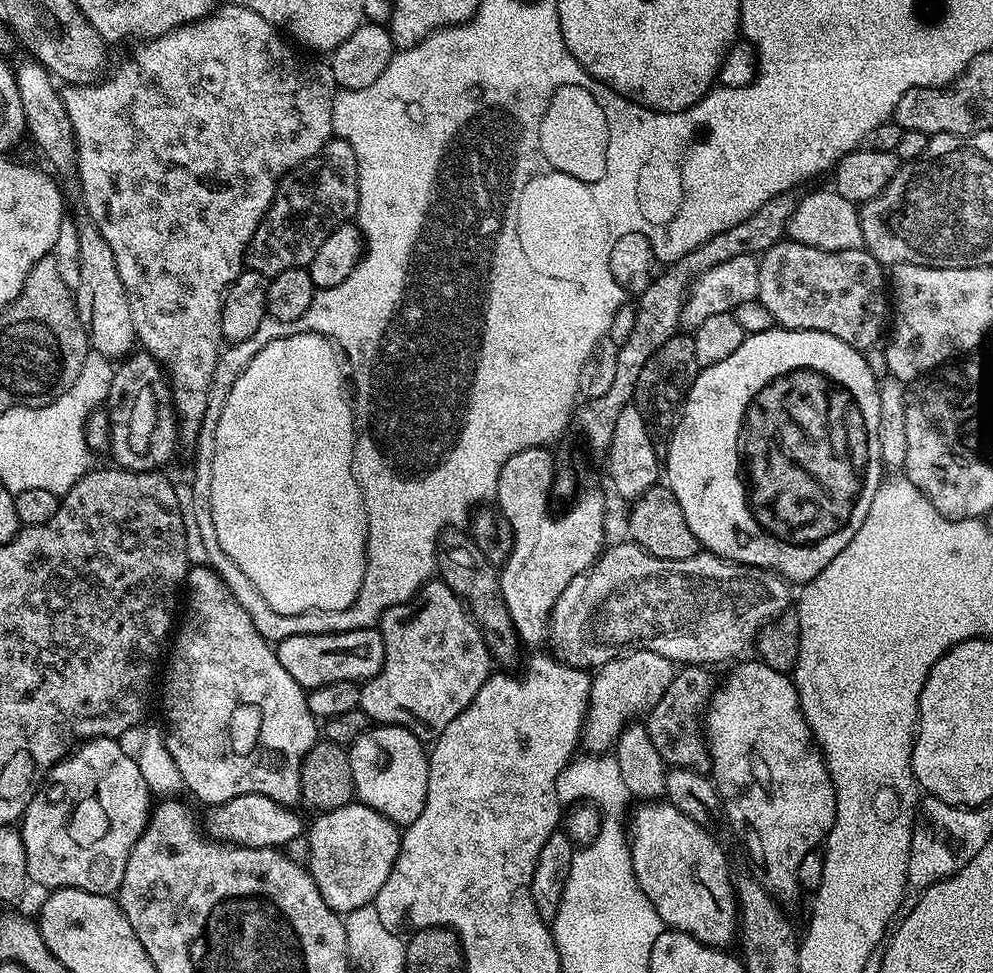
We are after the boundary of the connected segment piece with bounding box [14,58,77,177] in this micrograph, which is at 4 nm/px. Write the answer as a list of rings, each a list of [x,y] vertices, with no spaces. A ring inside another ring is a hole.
[[[25,59],[25,64],[16,64],[16,85],[18,98],[22,98],[22,108],[26,114],[27,135],[32,136],[34,143],[40,147],[40,152],[56,167],[55,175],[77,175],[76,170],[76,135],[74,126],[70,122],[70,114],[66,114],[64,100],[60,96],[60,88],[51,72],[37,64],[35,60]]]

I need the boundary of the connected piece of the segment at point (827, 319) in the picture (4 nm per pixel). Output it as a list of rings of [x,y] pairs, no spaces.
[[[785,238],[766,249],[758,263],[758,299],[779,327],[825,332],[861,350],[873,347],[883,332],[885,335],[890,320],[886,268],[863,247],[824,252]]]

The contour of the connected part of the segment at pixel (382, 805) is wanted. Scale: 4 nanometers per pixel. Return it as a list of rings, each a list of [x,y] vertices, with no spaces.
[[[396,724],[369,727],[350,745],[348,757],[359,803],[378,810],[397,826],[413,824],[419,818],[428,793],[428,752],[414,733]]]

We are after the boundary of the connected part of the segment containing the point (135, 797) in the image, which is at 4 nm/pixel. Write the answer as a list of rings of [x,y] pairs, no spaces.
[[[101,738],[79,745],[48,771],[24,811],[24,828],[19,833],[26,850],[29,881],[33,885],[41,884],[44,890],[77,888],[103,896],[119,893],[130,850],[134,850],[134,842],[138,842],[148,825],[153,804],[154,797],[142,779],[136,758],[124,754],[115,739]]]

